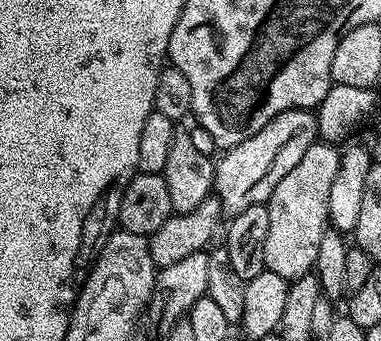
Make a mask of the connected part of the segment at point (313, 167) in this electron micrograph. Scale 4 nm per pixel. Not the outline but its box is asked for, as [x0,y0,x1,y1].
[263,142,340,282]

